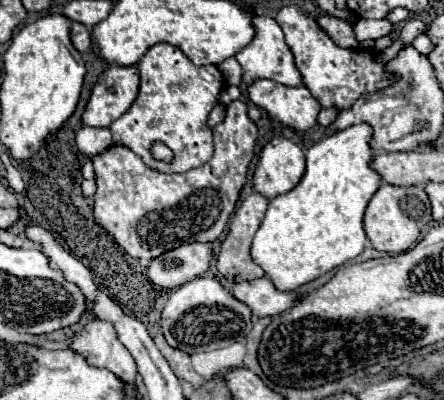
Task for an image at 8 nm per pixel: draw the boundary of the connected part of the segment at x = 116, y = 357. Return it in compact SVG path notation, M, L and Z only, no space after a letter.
M95 320L89 322L81 332L73 336L71 350L87 356L87 362L99 368L107 368L115 372L121 380L135 382L137 368L131 352L117 338L115 326L111 322Z

